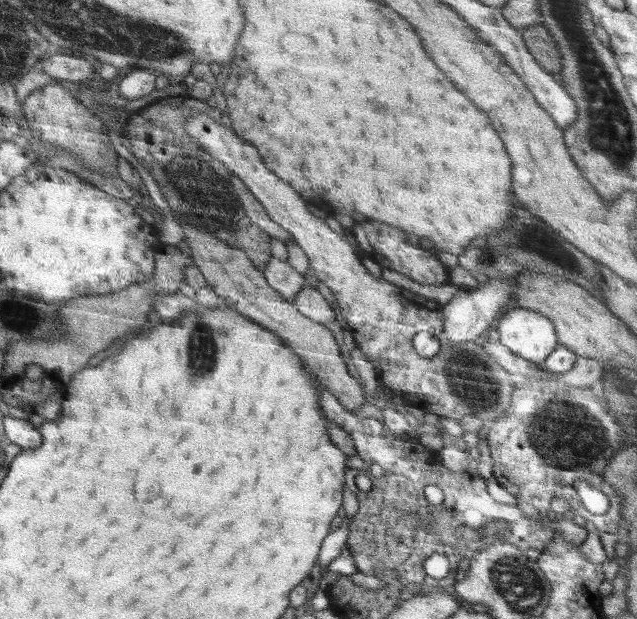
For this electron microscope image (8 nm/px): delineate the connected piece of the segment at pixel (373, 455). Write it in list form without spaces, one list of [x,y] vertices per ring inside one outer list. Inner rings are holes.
[[[316,382],[316,389],[320,393],[322,413],[334,421],[352,436],[355,443],[355,451],[366,462],[368,470],[372,464],[382,466],[386,472],[385,476],[376,478],[370,475],[372,489],[366,493],[367,499],[359,498],[359,511],[355,515],[348,531],[348,545],[358,571],[366,575],[376,575],[376,570],[392,568],[396,570],[402,580],[409,583],[424,584],[429,582],[424,574],[422,559],[432,555],[432,553],[444,553],[448,555],[450,561],[450,575],[446,579],[438,581],[436,584],[442,591],[453,594],[455,591],[455,574],[458,571],[458,561],[466,557],[472,559],[476,553],[480,553],[486,546],[501,544],[502,542],[512,542],[522,550],[530,547],[542,550],[552,539],[554,530],[535,521],[529,521],[521,512],[517,504],[508,505],[498,503],[488,492],[486,480],[481,478],[474,470],[468,472],[452,472],[445,469],[441,463],[440,454],[432,451],[431,445],[421,440],[415,435],[398,437],[388,431],[382,419],[382,411],[371,402],[358,412],[346,409],[322,384]],[[426,486],[436,486],[444,493],[444,500],[439,505],[430,505],[426,501],[424,488]]]

